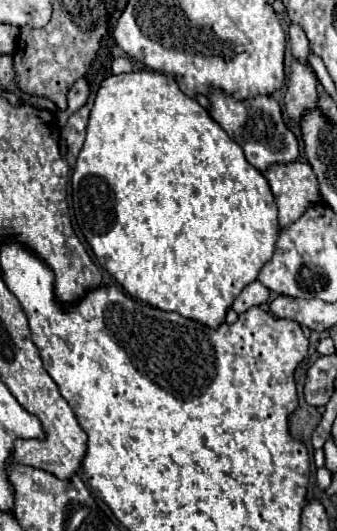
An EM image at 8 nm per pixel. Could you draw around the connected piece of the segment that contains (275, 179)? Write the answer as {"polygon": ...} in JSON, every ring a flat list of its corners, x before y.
{"polygon":[[305,162,287,164,281,168,269,168,265,178,271,186,275,202,279,206,279,226,281,230,293,224,303,212,321,200,317,178]]}

